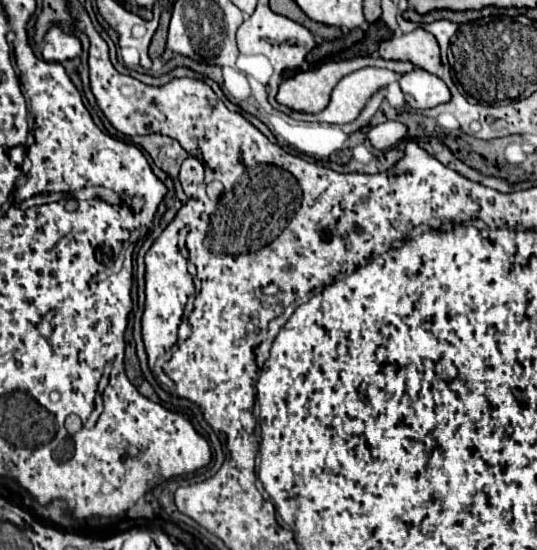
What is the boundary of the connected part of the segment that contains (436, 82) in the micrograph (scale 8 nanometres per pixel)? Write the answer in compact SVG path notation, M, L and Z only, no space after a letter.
M415 68L409 74L403 74L399 78L399 84L405 94L405 102L415 110L435 108L451 100L451 94L445 82L421 68Z

